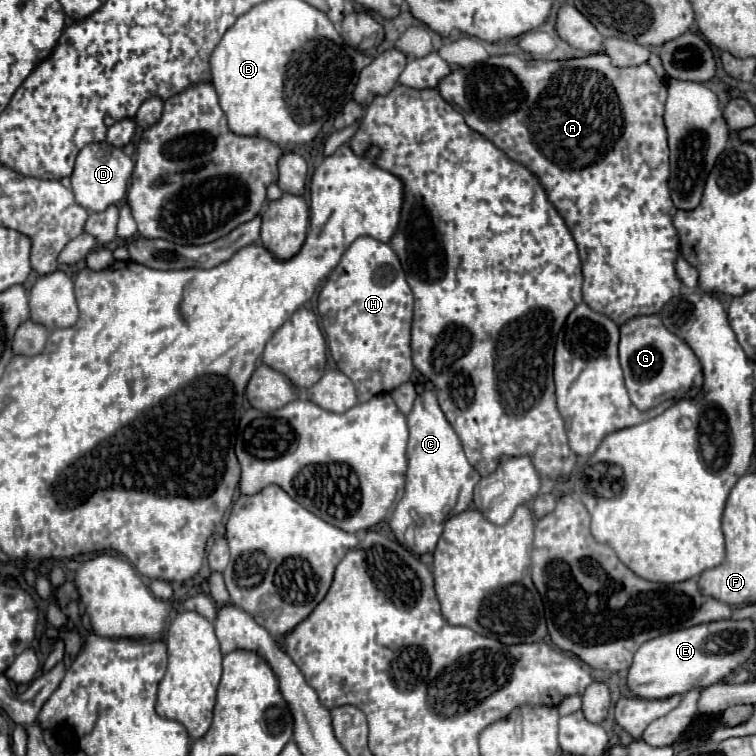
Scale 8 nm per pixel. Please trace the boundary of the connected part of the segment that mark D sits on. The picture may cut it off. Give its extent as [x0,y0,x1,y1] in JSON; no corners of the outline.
[71,143,133,211]

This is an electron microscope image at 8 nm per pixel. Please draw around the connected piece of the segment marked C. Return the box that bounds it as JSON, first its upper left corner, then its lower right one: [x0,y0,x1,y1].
[389,389,479,555]

